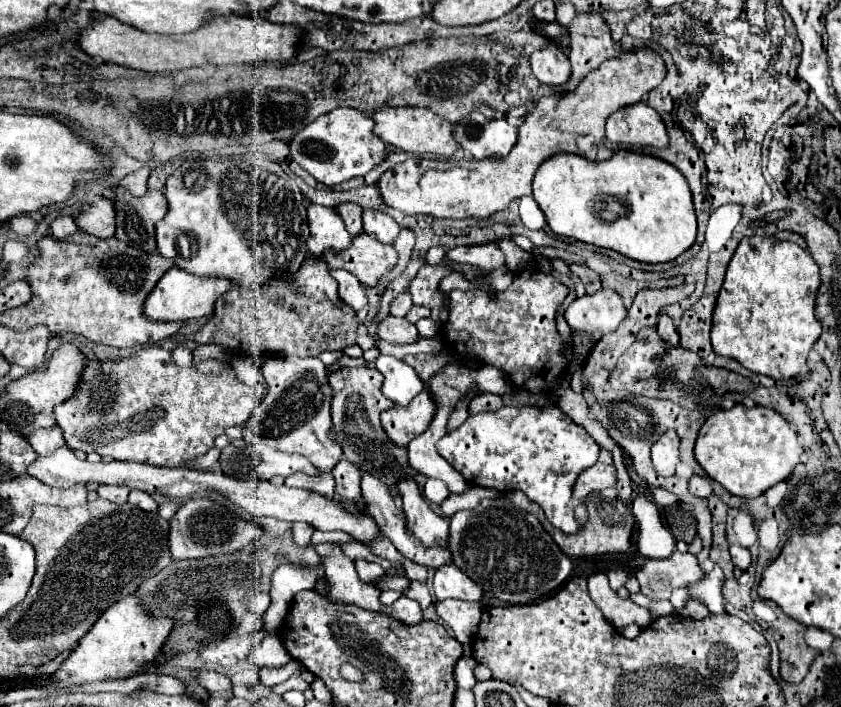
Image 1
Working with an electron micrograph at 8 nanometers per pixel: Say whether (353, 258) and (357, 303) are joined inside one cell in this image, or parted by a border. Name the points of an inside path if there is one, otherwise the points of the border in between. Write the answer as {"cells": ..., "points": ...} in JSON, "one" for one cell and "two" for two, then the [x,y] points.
{"cells":"two","points":[[330,271],[334,269],[346,270],[347,272],[353,274],[354,277],[357,277],[358,281],[362,284],[363,287]]}

